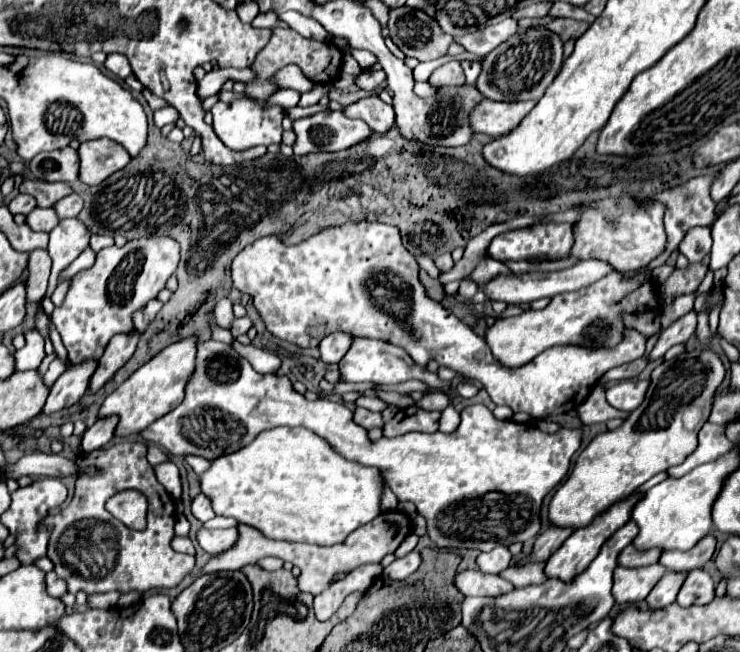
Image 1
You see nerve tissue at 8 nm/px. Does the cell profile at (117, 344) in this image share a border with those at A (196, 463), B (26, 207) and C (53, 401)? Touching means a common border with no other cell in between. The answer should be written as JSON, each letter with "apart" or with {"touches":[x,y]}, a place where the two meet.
{"A":"apart","B":"apart","C":{"touches":[92,374]}}

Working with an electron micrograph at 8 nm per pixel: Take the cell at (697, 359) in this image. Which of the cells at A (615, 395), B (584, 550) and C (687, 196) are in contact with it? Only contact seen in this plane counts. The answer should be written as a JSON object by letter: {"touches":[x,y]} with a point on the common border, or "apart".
{"A":{"touches":[643,398]},"B":{"touches":[604,511]},"C":"apart"}

